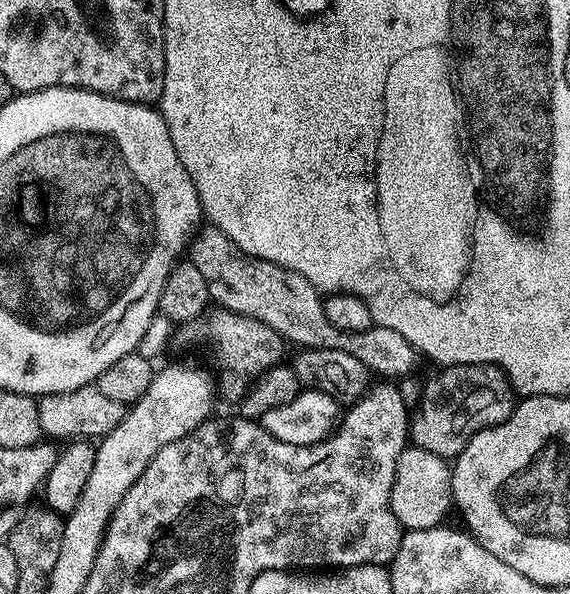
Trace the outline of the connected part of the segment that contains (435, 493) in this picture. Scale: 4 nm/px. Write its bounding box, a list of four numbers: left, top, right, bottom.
[391,444,453,530]

